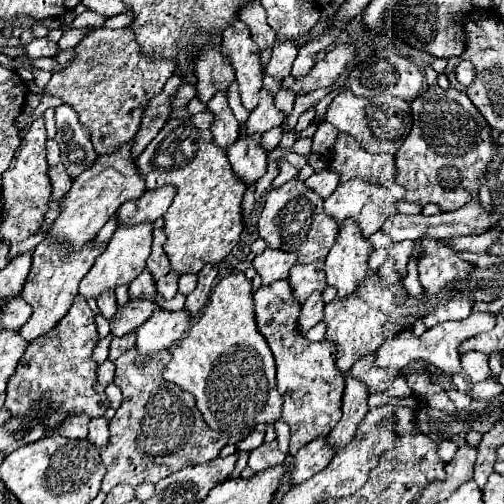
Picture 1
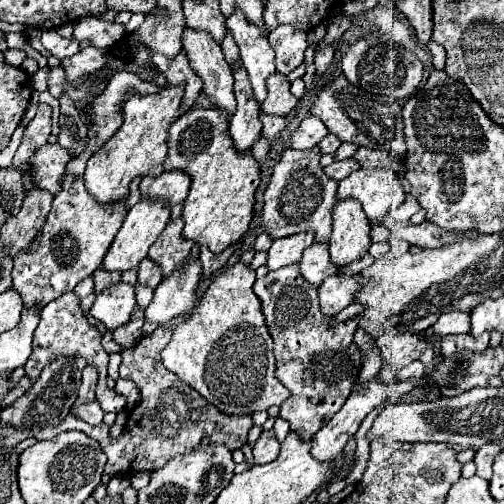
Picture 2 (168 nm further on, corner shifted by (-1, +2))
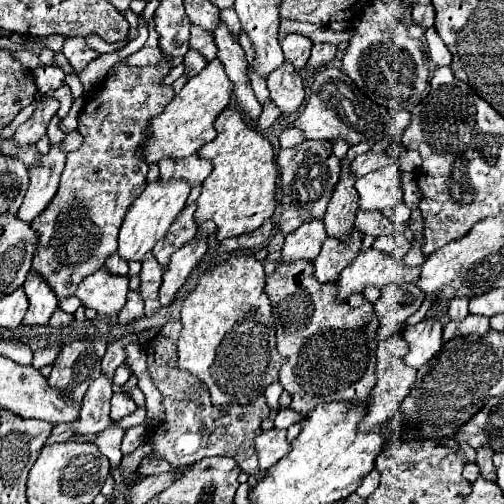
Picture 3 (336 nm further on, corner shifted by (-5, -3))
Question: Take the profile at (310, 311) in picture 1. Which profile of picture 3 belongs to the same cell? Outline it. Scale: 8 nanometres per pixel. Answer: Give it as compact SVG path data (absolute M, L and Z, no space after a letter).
M373 247L361 251L355 261L343 269L339 277L339 299L363 291L367 285L385 287L389 283L409 283L419 279L421 267L409 267L393 255L381 253Z

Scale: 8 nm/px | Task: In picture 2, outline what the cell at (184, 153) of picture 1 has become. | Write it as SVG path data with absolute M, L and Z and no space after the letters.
M191 108L177 118L167 132L169 154L165 170L179 170L191 178L191 190L183 204L183 238L207 246L215 256L239 242L249 230L255 190L259 186L259 164L251 152L239 154L227 134L227 112L219 108Z

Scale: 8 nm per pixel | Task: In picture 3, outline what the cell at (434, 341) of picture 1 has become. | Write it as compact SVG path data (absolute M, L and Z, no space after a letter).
M455 297L455 299L451 299L451 303L449 303L449 319L463 319L463 317L467 317L467 305L469 305L469 299L465 299L465 297Z

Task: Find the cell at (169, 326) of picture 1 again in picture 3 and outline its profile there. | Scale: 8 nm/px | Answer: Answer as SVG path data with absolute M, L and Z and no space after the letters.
M199 233L171 255L169 265L163 271L163 283L159 289L161 305L171 305L175 293L187 281L189 273L201 261L205 251L207 251L207 233Z

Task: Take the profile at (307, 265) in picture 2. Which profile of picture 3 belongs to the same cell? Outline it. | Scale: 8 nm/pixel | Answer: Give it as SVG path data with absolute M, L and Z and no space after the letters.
M357 229L351 233L349 241L327 237L321 253L315 259L315 277L321 283L337 281L343 267L347 267L355 259L355 255L359 253L361 239L363 239L363 233Z

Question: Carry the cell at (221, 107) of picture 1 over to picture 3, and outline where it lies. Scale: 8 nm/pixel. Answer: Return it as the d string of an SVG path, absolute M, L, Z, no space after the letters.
M191 25L191 39L189 39L189 47L199 51L207 61L217 57L217 47L213 41L213 33L199 27L199 25Z

